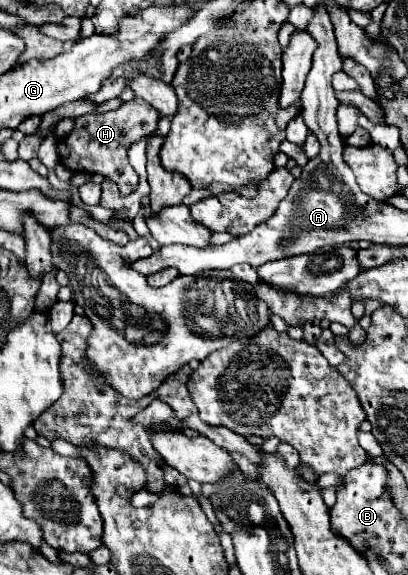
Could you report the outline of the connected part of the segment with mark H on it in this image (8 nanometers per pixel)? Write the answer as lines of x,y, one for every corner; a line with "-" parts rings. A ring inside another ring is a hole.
141,98
131,102
123,102
117,110
105,114
87,114
75,118
73,130
57,138
57,154
59,162
69,168
71,172
87,172
87,174
101,174
103,178
115,182
119,186
121,196
129,196
139,182
137,172
129,164
127,150
131,144
141,140
143,136
151,134
157,128
159,112

